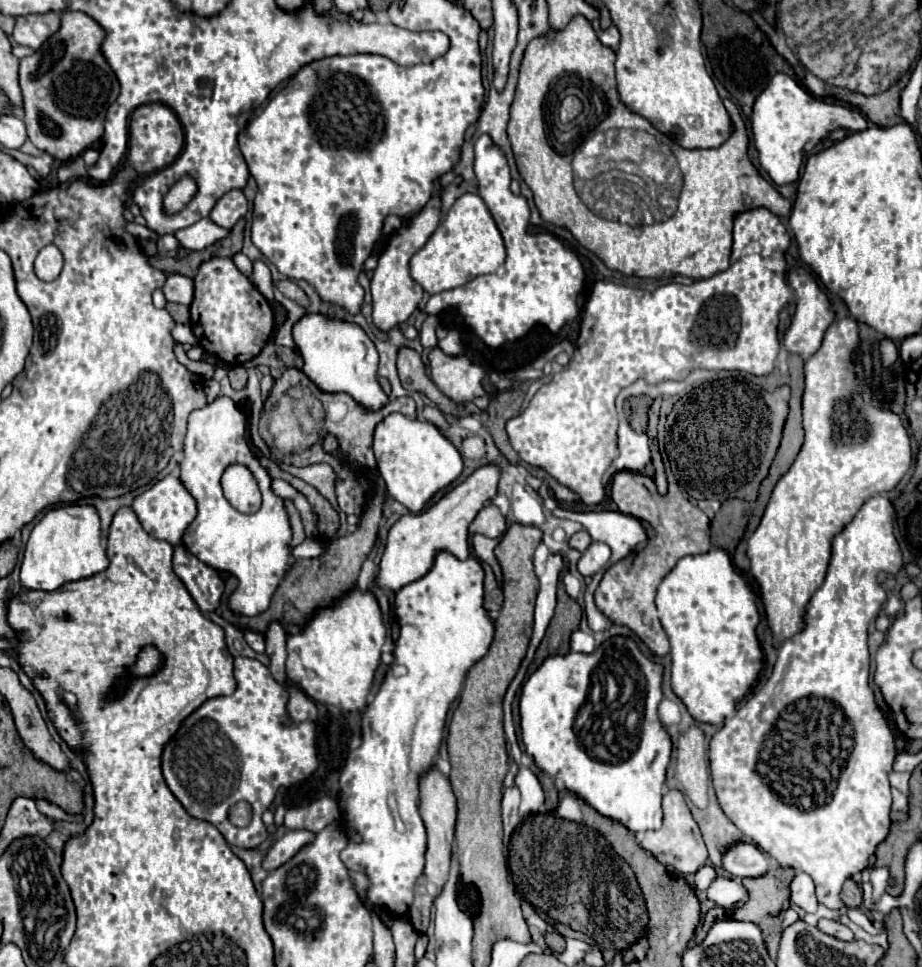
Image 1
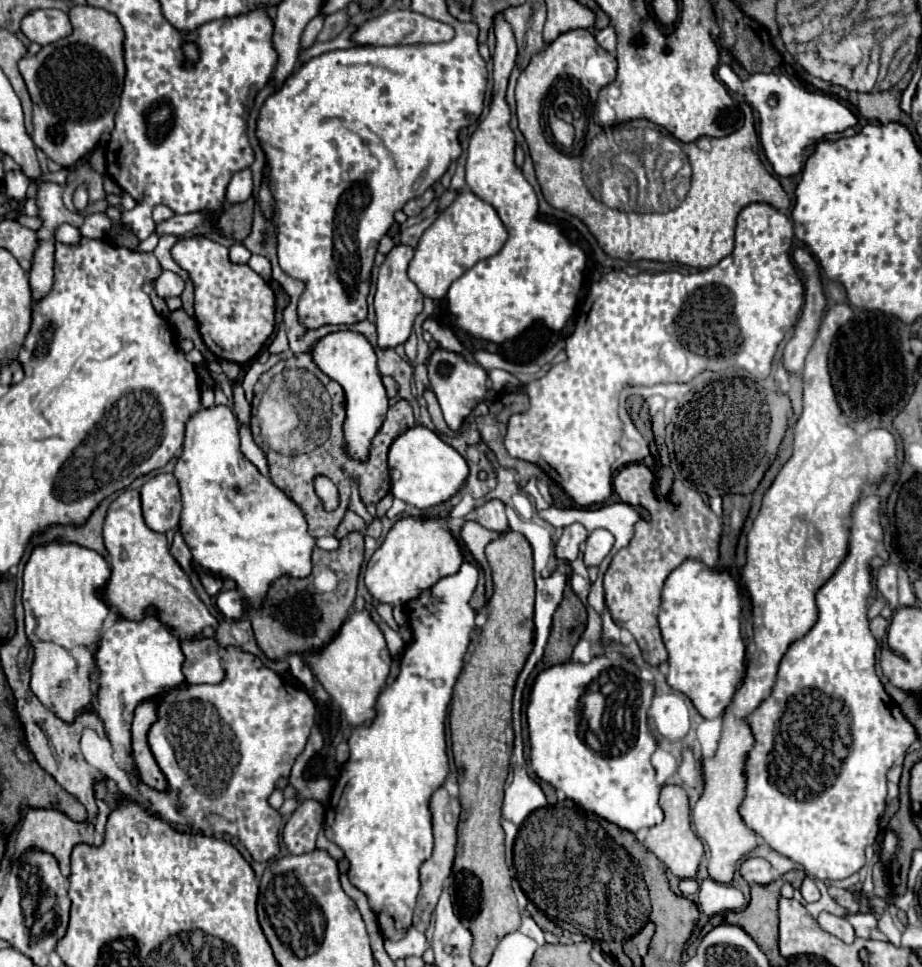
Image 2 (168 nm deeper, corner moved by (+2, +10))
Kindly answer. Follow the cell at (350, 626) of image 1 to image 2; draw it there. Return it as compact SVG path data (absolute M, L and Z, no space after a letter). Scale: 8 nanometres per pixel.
M368 611L350 613L342 623L342 629L320 653L308 655L308 665L314 677L324 685L332 701L342 709L350 727L370 725L376 717L376 699L380 689L386 685L392 657L388 653L386 641Z

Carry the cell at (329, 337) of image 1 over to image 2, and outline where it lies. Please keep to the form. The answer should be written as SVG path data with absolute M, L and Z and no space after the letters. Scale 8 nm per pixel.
M356 331L330 333L312 349L312 357L322 373L338 381L346 395L346 419L344 419L344 449L354 461L366 461L370 455L370 441L376 437L378 429L388 411L388 397L382 385L382 377L376 367L376 353L372 345Z

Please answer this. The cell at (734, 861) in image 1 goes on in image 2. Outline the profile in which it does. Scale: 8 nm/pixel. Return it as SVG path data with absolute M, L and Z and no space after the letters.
M750 857L740 865L740 875L744 877L746 883L756 883L756 885L770 885L774 881L772 877L772 867L766 859L760 857Z

